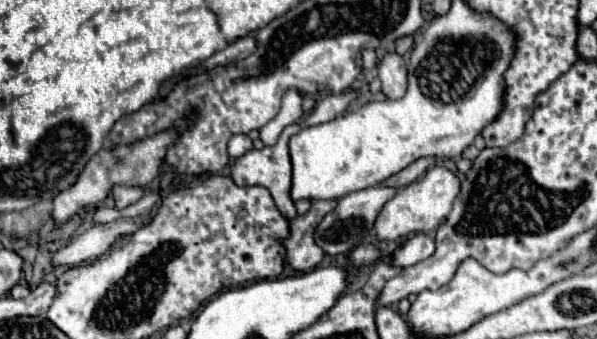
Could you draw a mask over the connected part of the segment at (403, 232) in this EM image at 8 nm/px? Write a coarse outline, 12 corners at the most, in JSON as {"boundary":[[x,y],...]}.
{"boundary":[[445,167],[397,189],[379,241],[435,231],[461,189]]}

